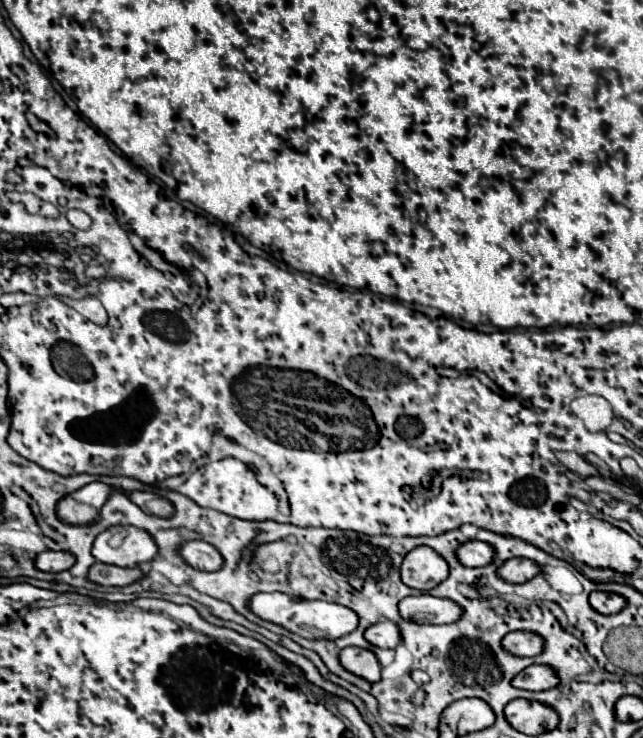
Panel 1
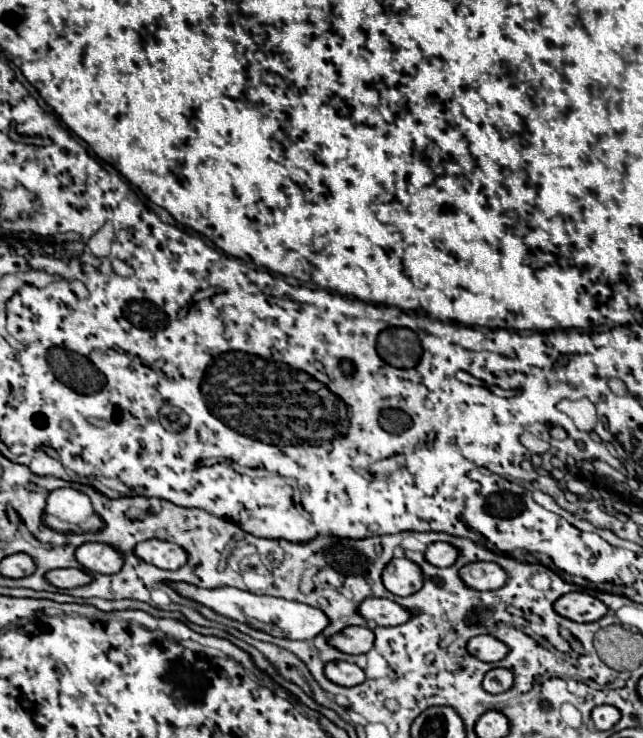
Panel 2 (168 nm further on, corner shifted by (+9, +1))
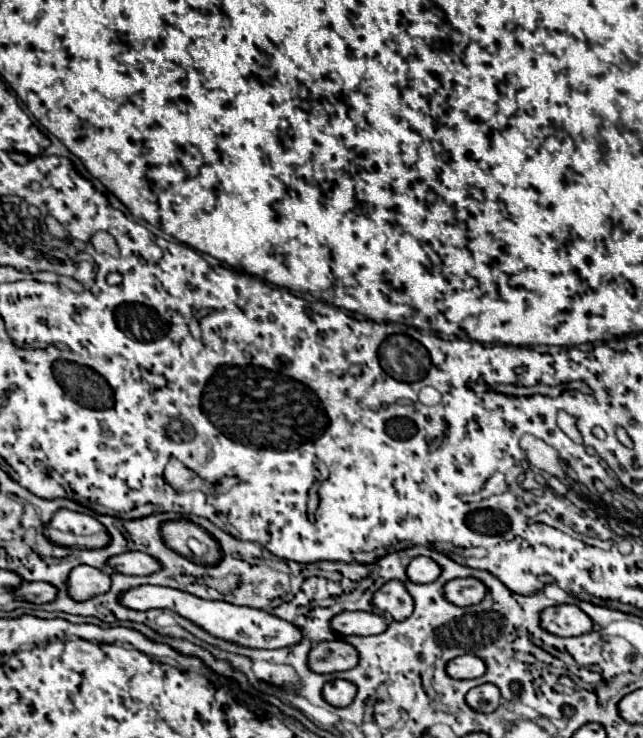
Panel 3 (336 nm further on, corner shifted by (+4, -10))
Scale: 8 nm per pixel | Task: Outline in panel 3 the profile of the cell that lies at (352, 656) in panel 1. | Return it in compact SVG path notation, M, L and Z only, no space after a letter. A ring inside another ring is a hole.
M331 680L331 682L327 682L325 688L323 688L323 698L325 698L329 704L339 706L339 708L349 706L349 704L353 702L355 694L357 694L357 688L355 688L355 684L351 684L349 680Z

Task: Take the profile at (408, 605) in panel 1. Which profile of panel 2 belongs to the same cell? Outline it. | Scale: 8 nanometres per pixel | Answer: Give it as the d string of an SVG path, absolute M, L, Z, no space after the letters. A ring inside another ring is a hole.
M364 599L358 605L358 615L362 615L366 621L372 621L382 627L392 627L406 623L410 619L408 609L402 609L390 599Z

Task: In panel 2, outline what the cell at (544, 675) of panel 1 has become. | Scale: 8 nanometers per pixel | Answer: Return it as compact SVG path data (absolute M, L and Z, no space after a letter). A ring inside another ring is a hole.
M492 669L482 679L482 687L488 693L502 693L502 691L510 689L512 683L514 683L514 677L508 669Z

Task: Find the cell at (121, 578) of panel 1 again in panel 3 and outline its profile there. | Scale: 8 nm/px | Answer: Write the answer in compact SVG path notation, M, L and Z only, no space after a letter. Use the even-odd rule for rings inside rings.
M25 582L13 594L19 600L29 600L29 602L35 602L35 604L45 604L45 602L55 600L59 590L53 584L47 584L47 582Z

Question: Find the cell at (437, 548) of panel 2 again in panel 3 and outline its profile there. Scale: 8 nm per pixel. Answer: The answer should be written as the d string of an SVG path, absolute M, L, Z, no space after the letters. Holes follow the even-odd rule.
M417 556L413 558L413 562L407 566L407 576L413 582L419 584L427 584L427 582L435 582L439 578L439 564L435 564L435 560L427 558L427 556Z

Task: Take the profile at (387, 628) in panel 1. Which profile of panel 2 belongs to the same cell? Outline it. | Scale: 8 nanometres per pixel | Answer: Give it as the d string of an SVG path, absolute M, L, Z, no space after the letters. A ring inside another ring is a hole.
M346 627L342 633L332 635L328 643L348 655L368 653L374 647L374 633L370 633L368 627Z

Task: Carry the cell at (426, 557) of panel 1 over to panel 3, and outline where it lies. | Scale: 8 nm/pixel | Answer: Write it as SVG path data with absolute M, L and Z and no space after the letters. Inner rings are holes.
M389 580L373 594L373 606L391 612L395 620L405 620L413 612L413 600L401 580Z

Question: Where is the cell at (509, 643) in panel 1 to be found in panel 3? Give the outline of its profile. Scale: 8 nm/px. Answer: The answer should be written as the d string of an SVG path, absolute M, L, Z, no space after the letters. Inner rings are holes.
M463 654L449 662L447 672L453 678L479 678L487 672L487 664L483 664L483 660L479 660L479 656Z

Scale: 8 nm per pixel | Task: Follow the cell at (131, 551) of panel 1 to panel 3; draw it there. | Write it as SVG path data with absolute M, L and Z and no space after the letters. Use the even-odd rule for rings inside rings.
M87 564L75 566L69 574L69 594L75 600L87 600L111 588L111 576Z

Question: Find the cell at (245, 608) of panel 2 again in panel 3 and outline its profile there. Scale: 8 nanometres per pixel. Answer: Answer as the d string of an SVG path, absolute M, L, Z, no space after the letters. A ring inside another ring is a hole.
M139 586L139 588L125 592L121 602L133 610L151 610L151 608L173 610L173 612L181 614L183 618L189 618L191 622L205 628L209 634L229 640L229 642L235 642L235 644L241 644L241 646L249 646L249 648L287 648L287 646L295 646L295 644L299 644L299 640L303 640L301 628L287 620L279 620L279 616L271 616L269 612L263 612L263 610L251 608L251 606L227 604L223 600L203 600L203 598L191 596L189 592L179 592L175 588Z

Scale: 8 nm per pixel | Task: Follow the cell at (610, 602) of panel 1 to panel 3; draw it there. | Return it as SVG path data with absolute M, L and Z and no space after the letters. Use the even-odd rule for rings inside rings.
M561 604L545 608L541 626L557 636L579 636L593 630L593 620L575 604Z

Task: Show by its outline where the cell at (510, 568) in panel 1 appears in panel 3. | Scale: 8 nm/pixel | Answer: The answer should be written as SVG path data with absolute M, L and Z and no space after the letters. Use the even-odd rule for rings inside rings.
M455 578L445 584L445 598L457 606L473 606L487 598L487 586L475 578Z

